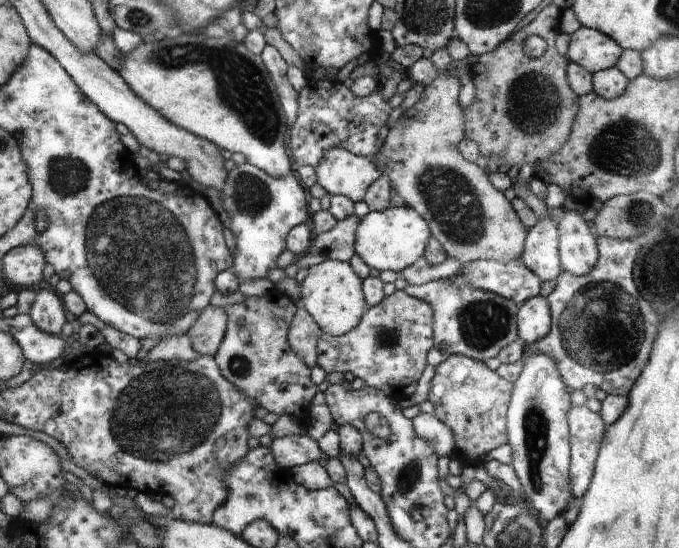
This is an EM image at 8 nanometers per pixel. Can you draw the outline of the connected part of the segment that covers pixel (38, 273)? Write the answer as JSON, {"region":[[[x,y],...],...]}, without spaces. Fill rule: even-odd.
{"region":[[[38,244],[17,247],[8,253],[3,261],[5,280],[23,288],[36,288],[36,284],[44,282],[48,260],[45,250]]]}

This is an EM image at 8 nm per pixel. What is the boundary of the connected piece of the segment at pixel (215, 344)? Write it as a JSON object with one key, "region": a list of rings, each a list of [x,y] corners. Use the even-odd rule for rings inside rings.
{"region":[[[206,306],[196,324],[185,334],[199,355],[215,355],[228,332],[229,315],[224,307]]]}

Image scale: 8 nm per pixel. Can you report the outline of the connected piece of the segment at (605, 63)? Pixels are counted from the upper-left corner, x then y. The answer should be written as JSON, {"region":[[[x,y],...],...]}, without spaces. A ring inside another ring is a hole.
{"region":[[[581,26],[571,34],[567,56],[594,74],[616,67],[623,52],[622,46],[609,35]]]}

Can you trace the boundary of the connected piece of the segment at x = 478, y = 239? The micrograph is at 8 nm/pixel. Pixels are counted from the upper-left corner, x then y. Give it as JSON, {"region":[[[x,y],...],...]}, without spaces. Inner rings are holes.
{"region":[[[448,74],[436,76],[434,82],[424,87],[416,104],[390,126],[390,134],[382,150],[370,159],[381,168],[382,174],[388,174],[392,188],[405,204],[417,210],[429,223],[432,236],[440,242],[447,258],[458,260],[463,265],[478,259],[510,264],[522,254],[524,238],[528,238],[526,230],[524,224],[520,224],[514,207],[504,198],[504,193],[498,192],[493,181],[488,180],[484,168],[480,170],[460,151],[461,141],[465,138],[465,116],[460,103],[460,92],[461,82],[458,77]]]}

